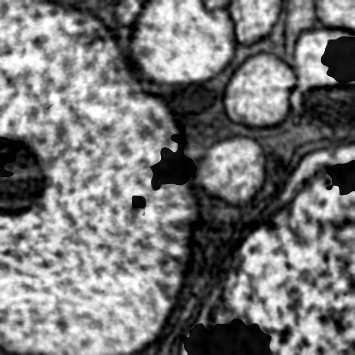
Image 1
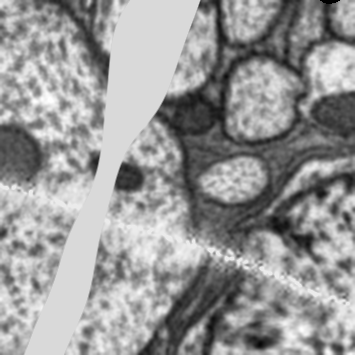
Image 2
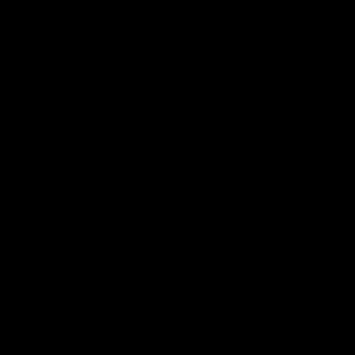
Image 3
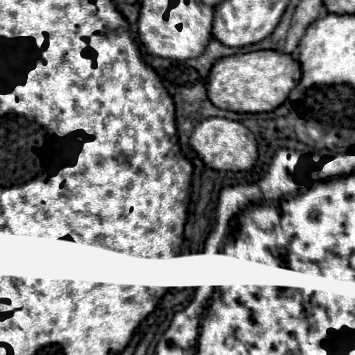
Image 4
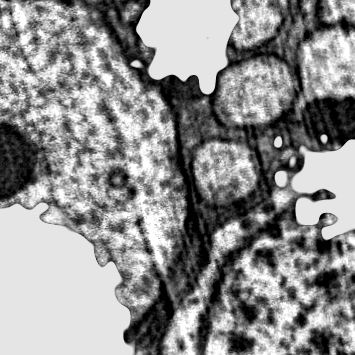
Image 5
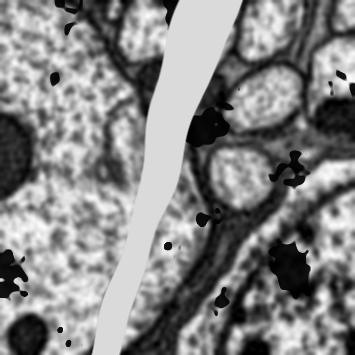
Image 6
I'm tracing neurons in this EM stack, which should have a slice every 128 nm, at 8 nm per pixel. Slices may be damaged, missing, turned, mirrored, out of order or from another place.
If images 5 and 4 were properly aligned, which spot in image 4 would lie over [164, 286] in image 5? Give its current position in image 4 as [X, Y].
[162, 294]

